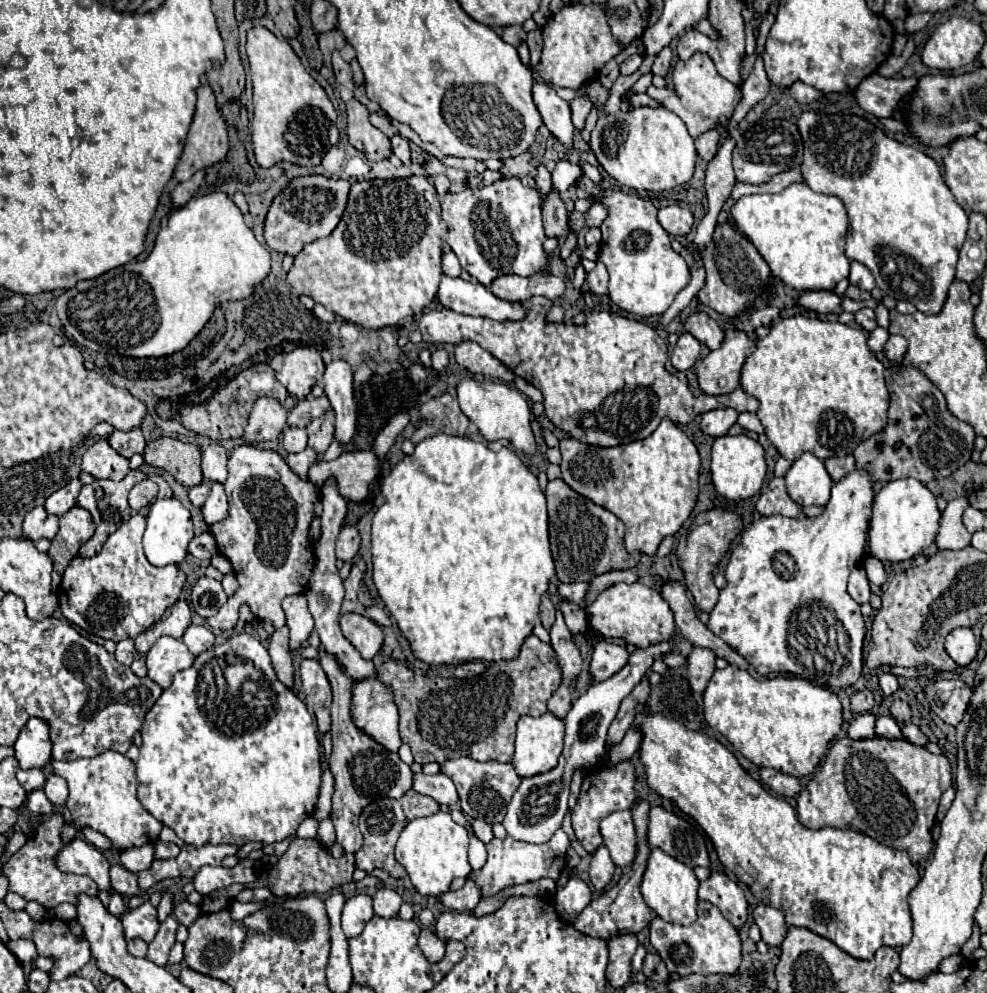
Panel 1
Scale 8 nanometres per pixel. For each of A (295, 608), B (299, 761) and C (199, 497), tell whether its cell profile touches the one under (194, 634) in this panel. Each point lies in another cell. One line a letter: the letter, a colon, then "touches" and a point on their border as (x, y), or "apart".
A: apart
B: touches (207, 649)
C: apart

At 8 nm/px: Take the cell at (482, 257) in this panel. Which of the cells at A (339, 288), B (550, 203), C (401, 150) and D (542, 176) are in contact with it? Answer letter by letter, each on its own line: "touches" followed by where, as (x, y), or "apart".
A: touches (443, 221)
B: touches (541, 218)
C: apart
D: touches (538, 193)

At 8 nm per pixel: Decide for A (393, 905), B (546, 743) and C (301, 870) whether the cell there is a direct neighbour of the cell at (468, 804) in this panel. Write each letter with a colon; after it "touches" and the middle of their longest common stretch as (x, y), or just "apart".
A: apart
B: touches (516, 770)
C: apart

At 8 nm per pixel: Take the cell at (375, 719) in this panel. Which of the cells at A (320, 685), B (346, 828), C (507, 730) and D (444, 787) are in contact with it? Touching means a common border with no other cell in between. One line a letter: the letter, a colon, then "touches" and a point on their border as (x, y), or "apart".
A: apart
B: touches (363, 729)
C: touches (394, 703)
D: apart

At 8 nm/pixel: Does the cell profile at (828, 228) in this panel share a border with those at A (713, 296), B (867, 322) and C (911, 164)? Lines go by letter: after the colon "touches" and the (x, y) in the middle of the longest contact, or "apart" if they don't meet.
A: touches (752, 245)
B: apart
C: touches (844, 207)

